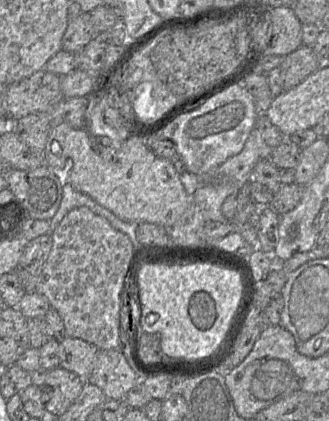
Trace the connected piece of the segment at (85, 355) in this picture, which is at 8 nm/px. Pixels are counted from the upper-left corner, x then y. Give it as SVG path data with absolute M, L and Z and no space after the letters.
M66 336L60 342L60 367L87 380L94 369L98 349L77 338Z

